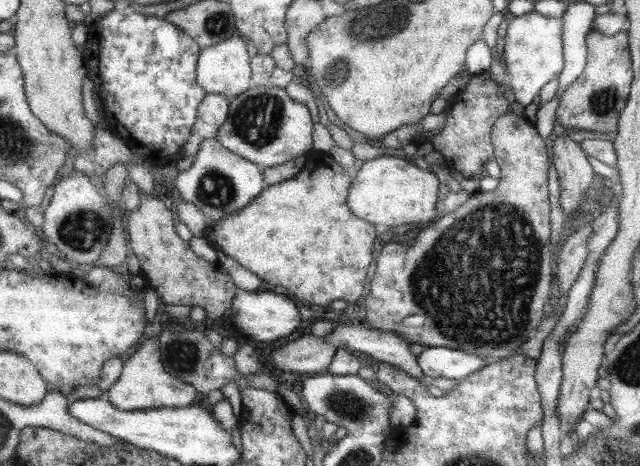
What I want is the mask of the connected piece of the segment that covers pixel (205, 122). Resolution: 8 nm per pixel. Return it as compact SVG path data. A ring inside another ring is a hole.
M206 94L205 99L198 106L197 120L195 121L195 133L191 133L191 141L183 145L183 151L189 155L195 155L199 149L199 143L203 139L215 138L219 127L226 121L228 113L228 98L219 94Z

